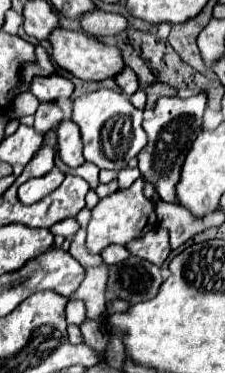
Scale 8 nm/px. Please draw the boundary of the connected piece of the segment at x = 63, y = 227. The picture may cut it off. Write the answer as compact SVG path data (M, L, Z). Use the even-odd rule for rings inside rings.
M65 218L65 220L57 222L57 224L53 224L49 230L51 230L53 234L61 234L61 236L65 236L65 238L71 238L71 236L79 230L79 224L77 224L75 218Z

